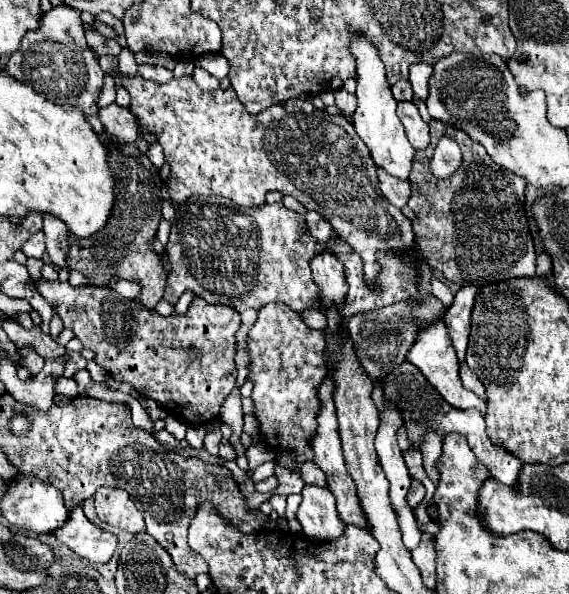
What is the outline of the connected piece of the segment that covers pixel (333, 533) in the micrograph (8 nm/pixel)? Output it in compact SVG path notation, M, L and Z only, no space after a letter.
M306 485L302 489L302 503L296 511L296 519L302 525L306 537L320 541L338 539L346 527L336 515L334 495L330 495L328 487L316 485Z

